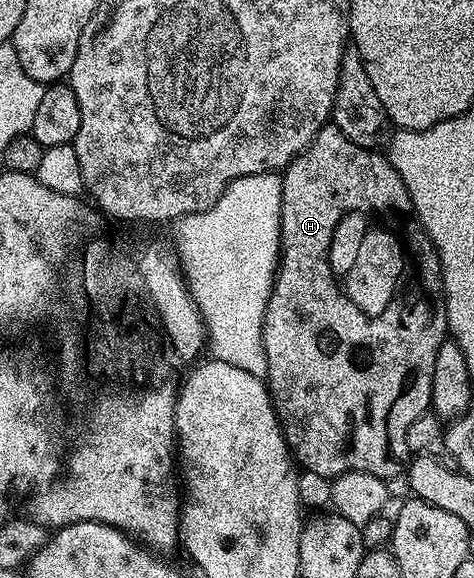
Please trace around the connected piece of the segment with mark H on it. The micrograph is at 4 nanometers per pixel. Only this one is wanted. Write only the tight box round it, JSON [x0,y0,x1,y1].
[261,123,449,479]

